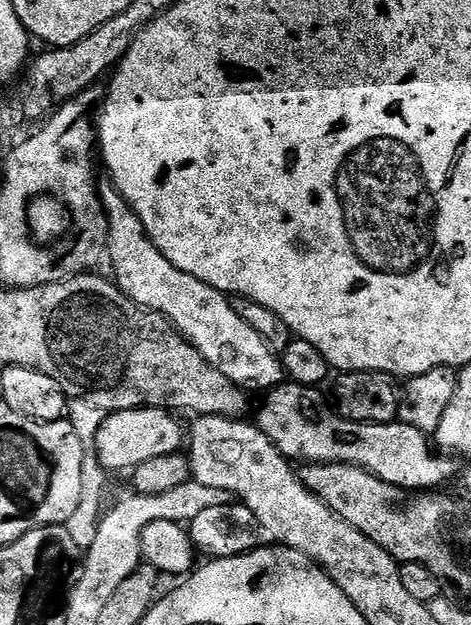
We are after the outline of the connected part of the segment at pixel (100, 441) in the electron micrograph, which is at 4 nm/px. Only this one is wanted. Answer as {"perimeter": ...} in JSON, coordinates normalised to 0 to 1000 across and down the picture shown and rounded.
{"perimeter":[[[293,653],[291,656],[253,658],[225,664],[202,698],[197,720],[221,754],[285,752],[299,739],[321,733],[355,731],[380,723],[393,707],[393,688],[357,654]]]}

